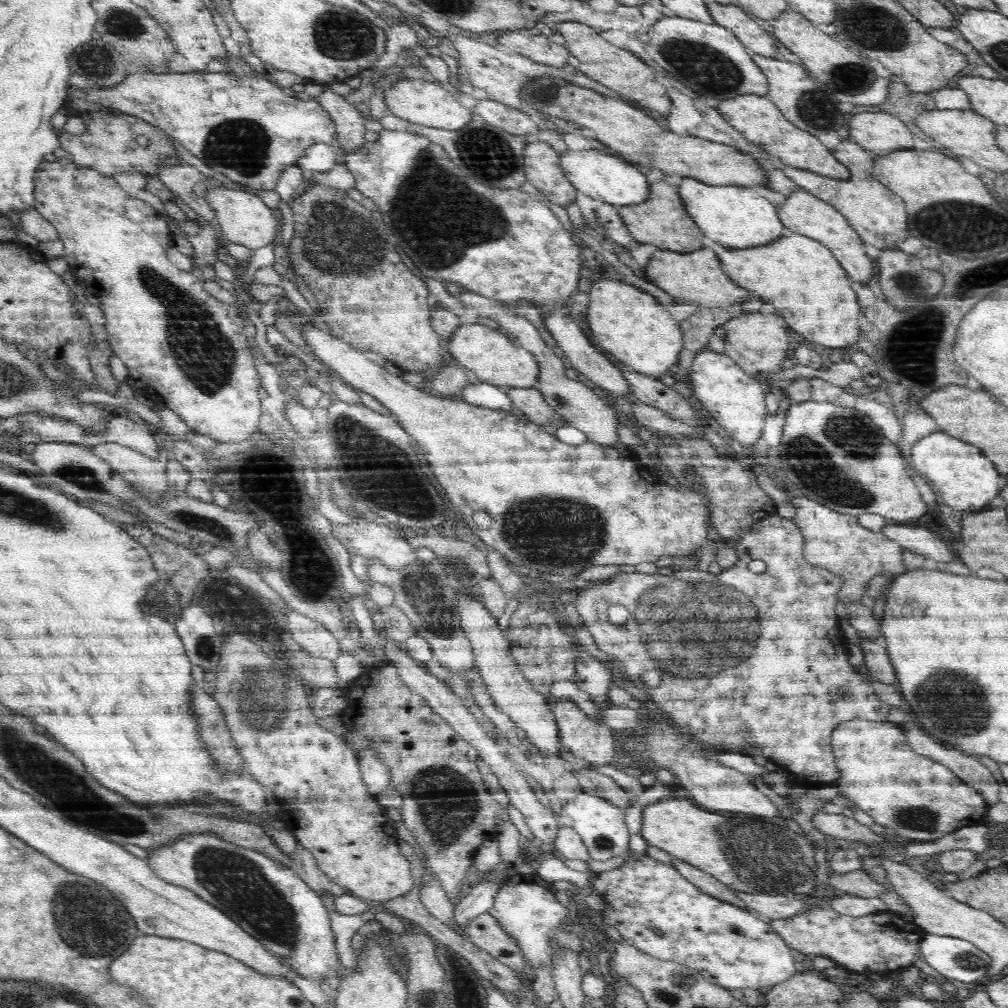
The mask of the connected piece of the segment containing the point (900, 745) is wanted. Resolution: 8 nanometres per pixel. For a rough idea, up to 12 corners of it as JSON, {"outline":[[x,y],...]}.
{"outline":[[896,723],[832,732],[833,785],[912,842],[989,806]]}

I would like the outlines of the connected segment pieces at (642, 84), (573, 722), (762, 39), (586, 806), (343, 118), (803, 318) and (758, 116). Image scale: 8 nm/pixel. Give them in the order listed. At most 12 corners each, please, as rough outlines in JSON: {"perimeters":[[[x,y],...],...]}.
{"perimeters":[[[579,21],[557,24],[579,69],[666,118],[652,67]],[[572,696],[554,699],[568,752],[594,765],[613,764],[618,742]],[[708,3],[751,54],[780,56],[778,40],[737,5]],[[583,791],[562,813],[590,860],[630,851],[625,809]],[[325,89],[317,99],[335,124],[342,153],[365,144],[365,118],[343,96]],[[792,233],[724,272],[806,342],[858,342],[860,306],[827,245]],[[766,95],[719,101],[717,111],[782,165],[851,176],[818,137]]]}

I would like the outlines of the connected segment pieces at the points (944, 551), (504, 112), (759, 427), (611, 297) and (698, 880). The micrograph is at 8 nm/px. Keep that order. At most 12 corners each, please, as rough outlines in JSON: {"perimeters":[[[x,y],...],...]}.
{"perimeters":[[[889,523],[894,543],[938,562],[955,559],[948,543],[922,526]],[[476,100],[472,111],[514,136],[538,127],[530,116],[498,100]],[[700,350],[693,391],[728,436],[761,444],[769,386]],[[594,280],[596,348],[648,377],[684,345],[668,308],[635,285]],[[672,857],[672,866],[697,890],[714,898],[747,906],[712,875]]]}

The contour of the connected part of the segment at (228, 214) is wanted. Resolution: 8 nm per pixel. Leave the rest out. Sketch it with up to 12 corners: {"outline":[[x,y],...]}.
{"outline":[[208,187],[219,244],[254,250],[276,240],[280,217],[241,189]]}

